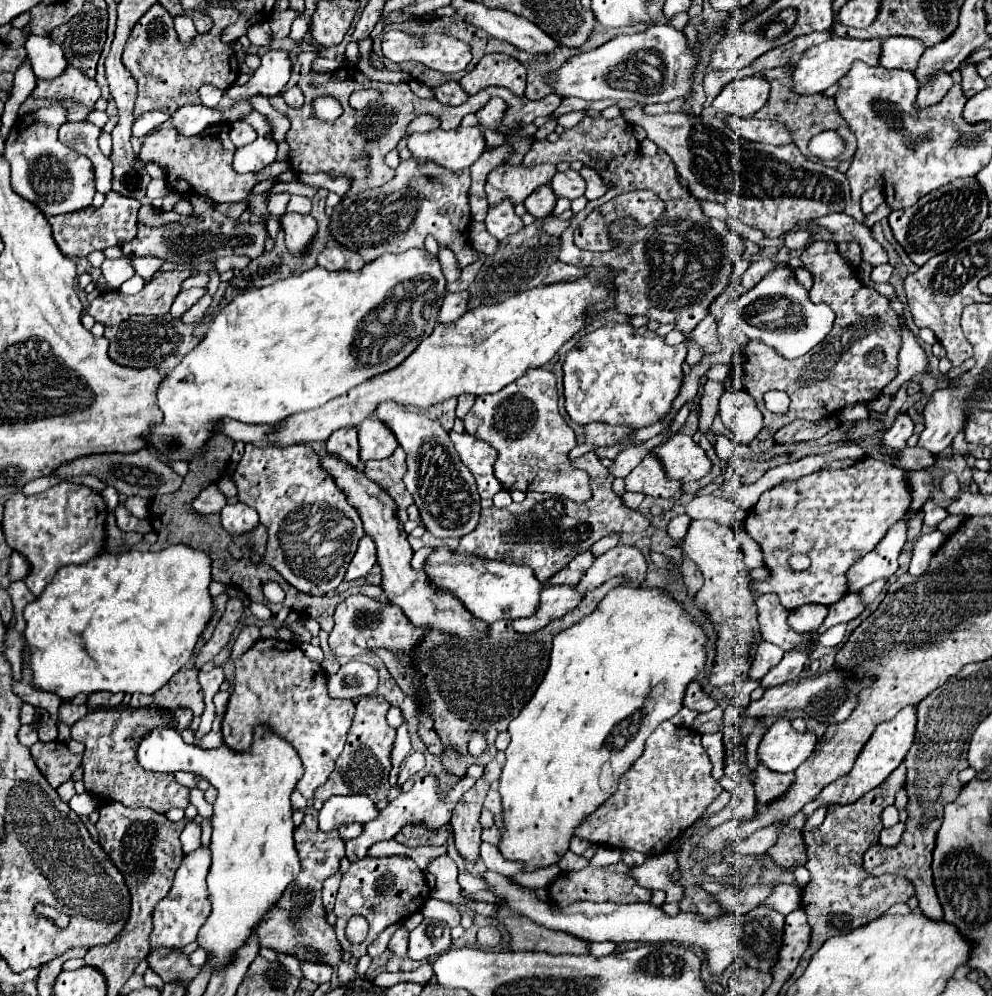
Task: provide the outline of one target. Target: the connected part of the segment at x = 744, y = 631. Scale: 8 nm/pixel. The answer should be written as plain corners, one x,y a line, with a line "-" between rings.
708,519
692,521
682,543
682,551
696,563
696,567
704,575
704,587
696,593
694,601
696,607
710,617
710,623
716,631
716,659
710,673
710,685
722,687
726,683
744,681
762,635
756,619
756,605
752,603
752,595
748,589
750,577
742,563
742,551
740,543
736,541
734,529

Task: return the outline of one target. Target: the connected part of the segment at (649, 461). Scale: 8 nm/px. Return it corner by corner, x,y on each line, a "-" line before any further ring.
646,455
642,459
642,463
630,471
630,475
624,479
624,483
626,483
626,491
652,495
656,499
672,497
676,491
680,491
680,485
682,485
678,481
666,479
662,463
658,463
658,459
654,455

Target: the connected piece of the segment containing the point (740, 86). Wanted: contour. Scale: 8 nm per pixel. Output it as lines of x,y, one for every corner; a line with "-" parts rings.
746,77
728,83
714,99
712,107
720,119
752,117
768,99
770,83
760,77

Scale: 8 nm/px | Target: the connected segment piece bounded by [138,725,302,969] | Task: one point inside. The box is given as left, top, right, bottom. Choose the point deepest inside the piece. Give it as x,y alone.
253,856

